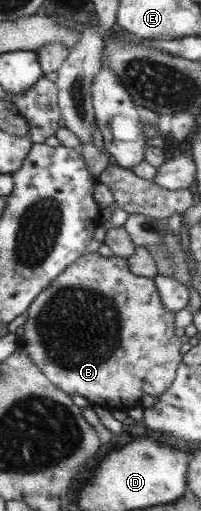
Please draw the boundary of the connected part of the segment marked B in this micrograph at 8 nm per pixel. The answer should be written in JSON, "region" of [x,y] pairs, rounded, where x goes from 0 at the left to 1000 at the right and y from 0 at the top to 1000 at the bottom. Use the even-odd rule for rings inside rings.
{"region":[[[423,493],[403,503],[388,503],[368,515],[328,521],[328,526],[284,538],[239,554],[239,562],[214,566],[169,585],[164,593],[124,611],[129,630],[114,634],[114,652],[95,661],[100,677],[129,689],[149,706],[179,720],[229,736],[239,746],[303,761],[328,773],[398,773],[418,777],[448,793],[493,793],[512,800],[542,804],[627,802],[652,796],[701,795],[697,781],[706,773],[751,773],[786,777],[826,761],[846,759],[856,744],[871,740],[876,720],[905,703],[905,693],[891,691],[896,665],[866,656],[866,611],[826,611],[796,595],[796,577],[776,562],[766,562],[761,546],[731,542],[687,542],[632,521],[632,507],[597,503],[502,503],[483,495]]]}

